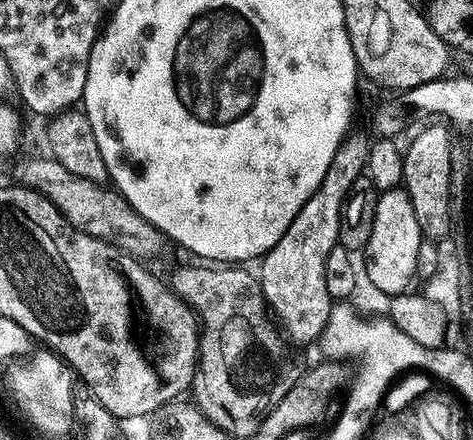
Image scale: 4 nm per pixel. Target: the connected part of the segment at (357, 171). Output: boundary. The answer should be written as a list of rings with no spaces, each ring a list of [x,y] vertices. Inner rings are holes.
[[[341,143],[318,190],[314,190],[306,206],[298,210],[286,234],[282,234],[282,238],[278,238],[278,242],[259,261],[258,279],[264,299],[289,337],[319,341],[334,303],[326,290],[326,258],[340,239],[340,215],[348,192],[357,178],[365,175],[367,162],[367,143]]]

